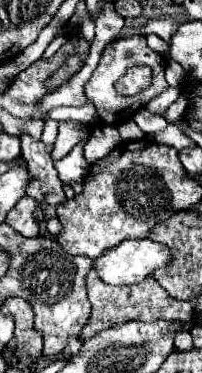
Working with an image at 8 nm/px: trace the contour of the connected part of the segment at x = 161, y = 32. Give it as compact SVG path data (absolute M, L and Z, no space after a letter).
M159 18L159 20L147 20L141 26L141 34L149 36L149 34L157 34L159 38L163 38L165 42L171 40L171 34L177 30L179 22L171 20L171 18Z

